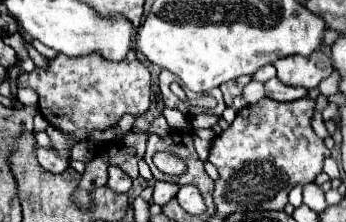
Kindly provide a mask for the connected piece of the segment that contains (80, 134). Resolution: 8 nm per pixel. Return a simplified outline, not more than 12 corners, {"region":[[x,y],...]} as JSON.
{"region":[[58,54],[18,86],[50,124],[86,140],[150,106],[150,72],[130,54]]}

